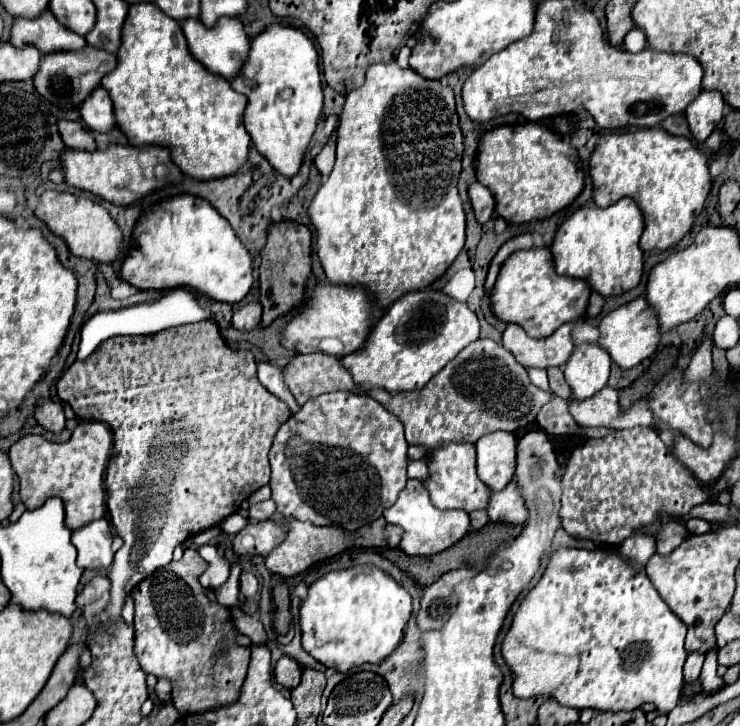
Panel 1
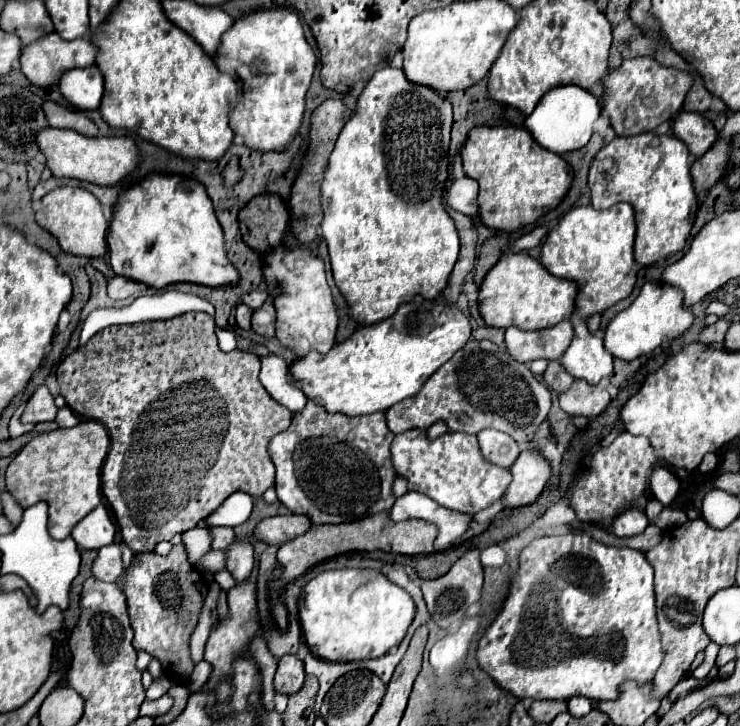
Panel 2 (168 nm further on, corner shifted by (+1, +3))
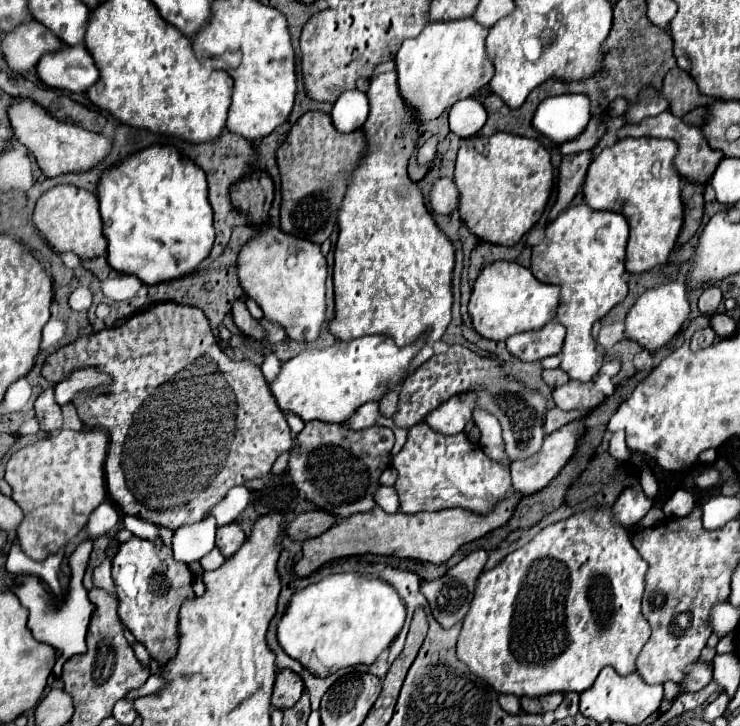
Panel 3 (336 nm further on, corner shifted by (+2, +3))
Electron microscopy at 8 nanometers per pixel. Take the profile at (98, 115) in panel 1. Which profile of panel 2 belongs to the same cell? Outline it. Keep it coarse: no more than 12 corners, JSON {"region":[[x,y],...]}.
{"region":[[97,65],[65,71],[59,91],[77,109],[95,111],[103,97]]}

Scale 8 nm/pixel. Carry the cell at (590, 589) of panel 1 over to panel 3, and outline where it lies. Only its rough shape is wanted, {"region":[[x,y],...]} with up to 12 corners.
{"region":[[610,509],[478,577],[458,659],[498,693],[636,671],[648,563]]}

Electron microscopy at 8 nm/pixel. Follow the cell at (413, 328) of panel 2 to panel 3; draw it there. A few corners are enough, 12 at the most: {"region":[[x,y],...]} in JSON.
{"region":[[364,335],[282,363],[284,413],[344,423],[400,387],[426,341]]}

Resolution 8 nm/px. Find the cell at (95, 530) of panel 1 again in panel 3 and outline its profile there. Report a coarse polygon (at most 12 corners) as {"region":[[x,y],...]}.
{"region":[[104,501],[86,523],[88,537],[98,539],[118,525],[118,509]]}

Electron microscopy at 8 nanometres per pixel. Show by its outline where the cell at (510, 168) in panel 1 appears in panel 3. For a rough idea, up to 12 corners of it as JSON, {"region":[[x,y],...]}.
{"region":[[540,139],[462,143],[460,213],[482,241],[514,245],[554,185]]}

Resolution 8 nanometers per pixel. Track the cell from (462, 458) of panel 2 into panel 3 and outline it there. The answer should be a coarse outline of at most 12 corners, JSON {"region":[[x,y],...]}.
{"region":[[408,429],[394,489],[400,511],[486,515],[510,467],[464,433]]}

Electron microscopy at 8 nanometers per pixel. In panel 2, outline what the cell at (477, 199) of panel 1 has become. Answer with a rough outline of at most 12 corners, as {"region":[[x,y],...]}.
{"region":[[469,177],[447,189],[451,209],[475,217],[479,185]]}

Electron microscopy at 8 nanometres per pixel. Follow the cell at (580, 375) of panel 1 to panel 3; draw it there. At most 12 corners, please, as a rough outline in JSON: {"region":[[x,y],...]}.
{"region":[[562,211],[532,273],[562,289],[560,369],[592,381],[592,325],[628,293],[628,221]]}

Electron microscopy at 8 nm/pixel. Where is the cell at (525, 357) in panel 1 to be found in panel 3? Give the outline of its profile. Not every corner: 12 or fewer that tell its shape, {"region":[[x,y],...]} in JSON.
{"region":[[550,321],[538,331],[506,339],[520,361],[540,361],[562,351],[566,329]]}

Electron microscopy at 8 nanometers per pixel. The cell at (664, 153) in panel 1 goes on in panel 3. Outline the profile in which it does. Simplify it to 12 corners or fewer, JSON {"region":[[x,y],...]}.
{"region":[[624,137],[584,201],[626,215],[626,271],[664,265],[684,223],[672,139]]}

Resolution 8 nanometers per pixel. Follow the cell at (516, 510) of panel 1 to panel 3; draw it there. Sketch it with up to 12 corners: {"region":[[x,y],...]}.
{"region":[[584,425],[544,437],[540,451],[510,463],[520,495],[544,489],[574,455]]}

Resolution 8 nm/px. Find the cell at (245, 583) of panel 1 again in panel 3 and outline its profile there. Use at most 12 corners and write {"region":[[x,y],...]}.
{"region":[[238,523],[218,527],[216,545],[228,559],[246,541]]}

